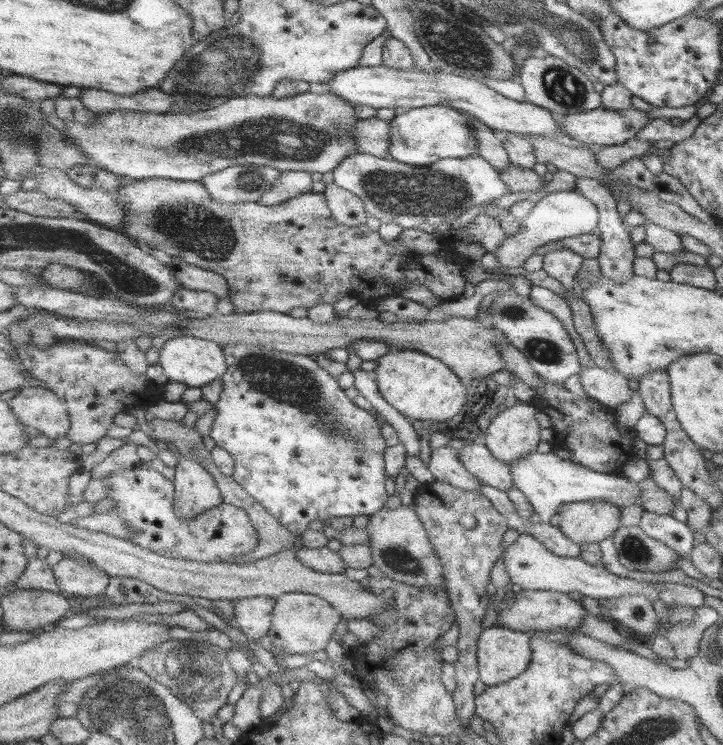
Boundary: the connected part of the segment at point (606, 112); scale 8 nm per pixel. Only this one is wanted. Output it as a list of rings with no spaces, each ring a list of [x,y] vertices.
[[[632,106],[621,111],[598,107],[586,112],[580,111],[575,112],[575,114],[568,114],[564,119],[560,120],[555,116],[554,122],[560,124],[561,131],[564,131],[574,140],[582,143],[583,146],[598,145],[602,147],[624,144],[627,140],[635,138],[651,120],[648,120],[646,111],[642,111]]]

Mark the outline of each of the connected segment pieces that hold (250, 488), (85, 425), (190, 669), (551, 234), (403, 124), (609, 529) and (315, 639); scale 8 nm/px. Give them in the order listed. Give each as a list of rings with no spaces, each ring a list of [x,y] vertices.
[[[228,344],[225,346],[229,373],[222,379],[225,390],[217,405],[217,421],[211,436],[218,446],[226,449],[235,460],[234,477],[265,509],[282,521],[282,524],[293,533],[302,536],[308,529],[319,523],[331,523],[341,516],[370,515],[371,517],[384,509],[391,498],[386,490],[386,450],[388,442],[382,434],[382,423],[372,416],[368,410],[360,408],[340,386],[338,378],[334,378],[328,370],[324,370],[318,364],[315,356],[304,354],[288,354],[280,350],[270,350],[266,346],[254,346],[254,344]]]
[[[57,341],[44,350],[33,343],[17,350],[28,373],[68,400],[70,416],[73,418],[68,437],[72,442],[82,445],[97,443],[108,436],[110,429],[115,426],[114,418],[120,412],[126,413],[132,406],[143,406],[148,410],[156,401],[164,399],[162,386],[151,383],[148,376],[134,374],[119,353],[104,350],[100,346],[82,341]]]
[[[196,638],[171,639],[134,659],[132,665],[169,686],[200,718],[211,722],[217,721],[219,712],[228,704],[228,696],[241,682],[227,649],[212,640],[201,640],[196,648]]]
[[[576,190],[551,192],[536,202],[534,208],[529,212],[529,215],[521,220],[521,230],[519,230],[517,234],[506,235],[507,238],[494,252],[494,255],[497,256],[498,260],[502,264],[503,270],[522,266],[529,256],[535,254],[535,250],[538,247],[543,248],[547,242],[560,241],[563,238],[595,232],[597,231],[598,221],[599,212],[596,205],[591,200],[584,198],[584,196]]]
[[[436,105],[398,114],[390,122],[393,130],[392,158],[414,166],[430,166],[446,158],[476,157],[480,154],[479,140],[462,113],[460,109],[448,105]]]
[[[596,501],[569,502],[562,505],[558,514],[558,528],[572,542],[599,543],[613,536],[620,526],[621,508],[614,503]]]
[[[302,592],[285,593],[276,600],[277,604],[273,614],[273,628],[269,632],[269,637],[274,646],[291,654],[312,654],[313,652],[320,652],[320,650],[326,650],[328,648],[328,644],[334,638],[334,632],[336,632],[340,620],[344,618],[338,608],[316,594]]]

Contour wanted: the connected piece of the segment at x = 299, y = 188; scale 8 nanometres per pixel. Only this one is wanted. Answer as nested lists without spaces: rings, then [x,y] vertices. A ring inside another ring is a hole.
[[[286,171],[275,187],[261,200],[266,206],[279,205],[296,198],[302,194],[308,194],[314,190],[314,178],[312,173],[306,171]]]

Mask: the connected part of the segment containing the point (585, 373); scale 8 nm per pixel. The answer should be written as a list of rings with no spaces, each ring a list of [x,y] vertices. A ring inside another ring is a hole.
[[[591,365],[580,372],[586,395],[607,407],[617,407],[634,396],[634,386],[624,375]]]

